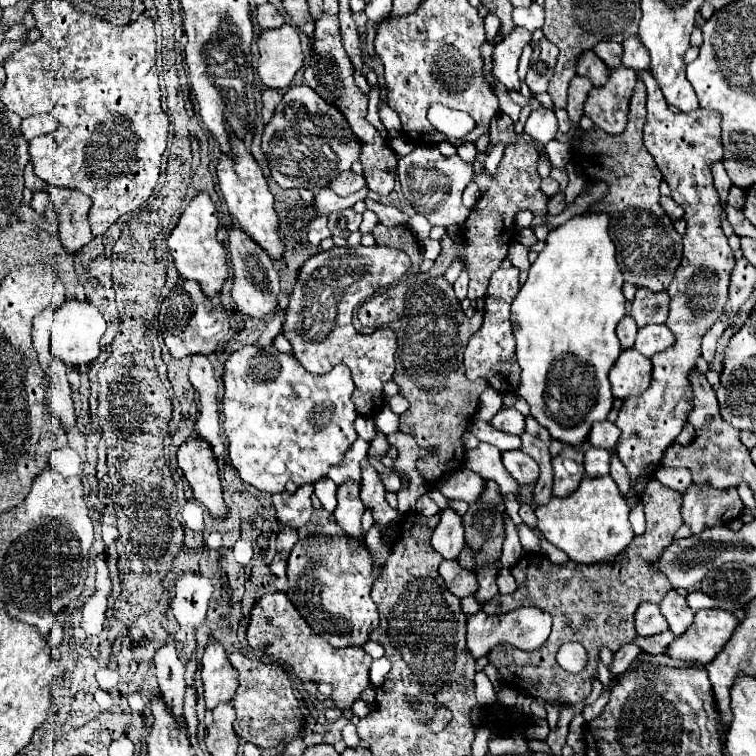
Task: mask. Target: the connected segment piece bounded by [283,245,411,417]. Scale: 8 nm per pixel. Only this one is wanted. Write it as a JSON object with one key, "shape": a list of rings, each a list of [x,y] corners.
{"shape":[[[373,245],[373,247],[333,247],[329,251],[317,253],[309,257],[293,285],[293,291],[289,293],[289,307],[285,313],[285,323],[283,323],[283,335],[293,347],[295,359],[313,375],[323,375],[329,373],[337,363],[345,363],[351,369],[353,381],[355,381],[355,391],[353,391],[353,403],[359,415],[373,417],[381,411],[383,407],[383,385],[391,379],[395,373],[395,351],[397,351],[397,335],[391,329],[377,329],[371,335],[361,335],[353,325],[351,325],[351,313],[353,309],[373,297],[377,289],[389,287],[399,283],[405,275],[407,269],[411,267],[409,257],[391,247],[383,245]]]}

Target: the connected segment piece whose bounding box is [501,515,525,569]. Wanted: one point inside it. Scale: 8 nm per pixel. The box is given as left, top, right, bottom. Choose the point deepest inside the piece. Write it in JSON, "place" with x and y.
{"place":[512,550]}

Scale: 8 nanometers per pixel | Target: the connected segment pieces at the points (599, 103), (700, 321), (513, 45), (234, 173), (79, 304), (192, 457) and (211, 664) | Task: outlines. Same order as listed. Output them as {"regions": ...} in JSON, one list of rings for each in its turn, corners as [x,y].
{"regions":[[[[619,65],[611,71],[609,83],[599,89],[591,89],[585,101],[585,115],[605,133],[619,135],[627,125],[627,111],[631,91],[637,83],[637,73]]],[[[651,71],[639,73],[639,79],[647,87],[647,121],[643,127],[643,143],[661,169],[675,203],[685,209],[687,231],[683,235],[683,253],[687,255],[683,257],[671,285],[667,287],[671,295],[671,309],[665,325],[675,335],[675,343],[671,349],[651,357],[651,385],[643,393],[623,399],[623,407],[619,409],[615,421],[615,425],[621,429],[615,455],[629,469],[633,485],[645,467],[653,467],[661,461],[663,451],[677,439],[683,425],[687,423],[687,413],[691,411],[693,401],[687,375],[691,369],[695,369],[695,359],[701,355],[701,337],[723,313],[729,275],[735,267],[733,251],[721,231],[723,207],[719,203],[717,189],[713,187],[713,175],[709,169],[711,163],[723,159],[719,113],[707,109],[673,113],[665,103],[665,97]]],[[[517,27],[493,51],[493,75],[507,89],[519,91],[521,87],[521,81],[517,77],[517,65],[519,65],[521,51],[529,43],[529,39],[531,39],[531,33],[527,33],[527,29]]],[[[233,137],[231,139],[231,153],[233,155],[221,155],[217,163],[217,179],[219,179],[219,189],[225,197],[225,203],[229,207],[229,213],[233,221],[247,233],[251,235],[273,259],[281,259],[283,255],[283,243],[277,233],[277,213],[273,207],[273,195],[267,187],[267,181],[263,177],[261,167],[257,165],[255,157],[249,153],[245,147],[243,139]]],[[[67,301],[61,309],[53,313],[53,331],[51,331],[51,353],[59,357],[67,367],[81,369],[83,365],[91,365],[101,353],[99,339],[105,333],[103,315],[89,301]]],[[[187,441],[179,447],[177,461],[191,483],[193,497],[201,501],[215,519],[223,519],[227,515],[227,505],[221,497],[219,469],[207,441]]],[[[209,643],[201,659],[203,697],[207,709],[215,709],[219,703],[229,703],[237,691],[237,673],[229,665],[227,653],[221,643]]]]}

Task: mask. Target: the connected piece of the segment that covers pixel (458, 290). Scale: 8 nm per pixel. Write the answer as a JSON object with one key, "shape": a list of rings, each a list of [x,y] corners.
{"shape":[[[461,271],[461,275],[459,275],[459,279],[455,281],[453,289],[455,289],[455,297],[457,297],[459,301],[463,301],[463,299],[467,297],[467,271]]]}

